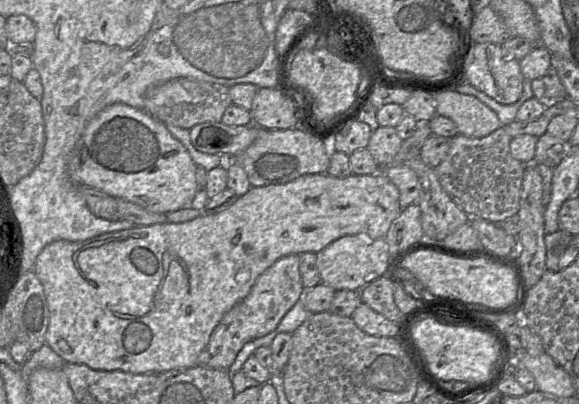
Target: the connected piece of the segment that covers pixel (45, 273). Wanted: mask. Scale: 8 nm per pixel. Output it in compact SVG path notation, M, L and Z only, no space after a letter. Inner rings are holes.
M381 172L370 175L351 173L343 178L328 173L315 173L304 174L283 184L252 186L226 210L218 214L203 215L188 222L135 226L127 230L104 233L80 242L67 240L51 242L39 253L33 269L43 285L50 313L46 344L64 361L84 364L94 370L146 374L197 366L199 354L207 346L213 330L223 316L249 294L257 278L275 261L290 254L318 253L331 242L346 235L362 235L367 239L384 238L392 221L401 212L398 188Z

